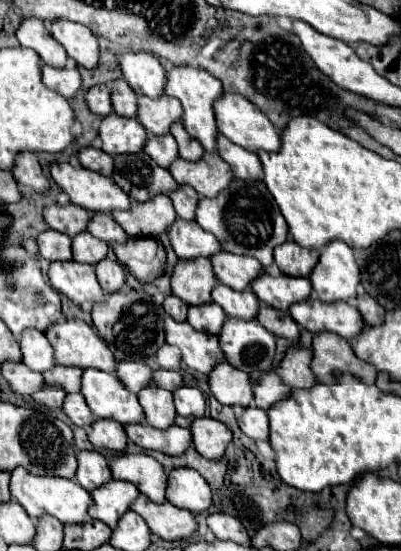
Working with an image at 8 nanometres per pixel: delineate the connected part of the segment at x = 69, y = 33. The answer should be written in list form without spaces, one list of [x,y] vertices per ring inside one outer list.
[[[59,19],[51,23],[51,35],[81,67],[95,69],[99,65],[99,41],[87,27]]]

